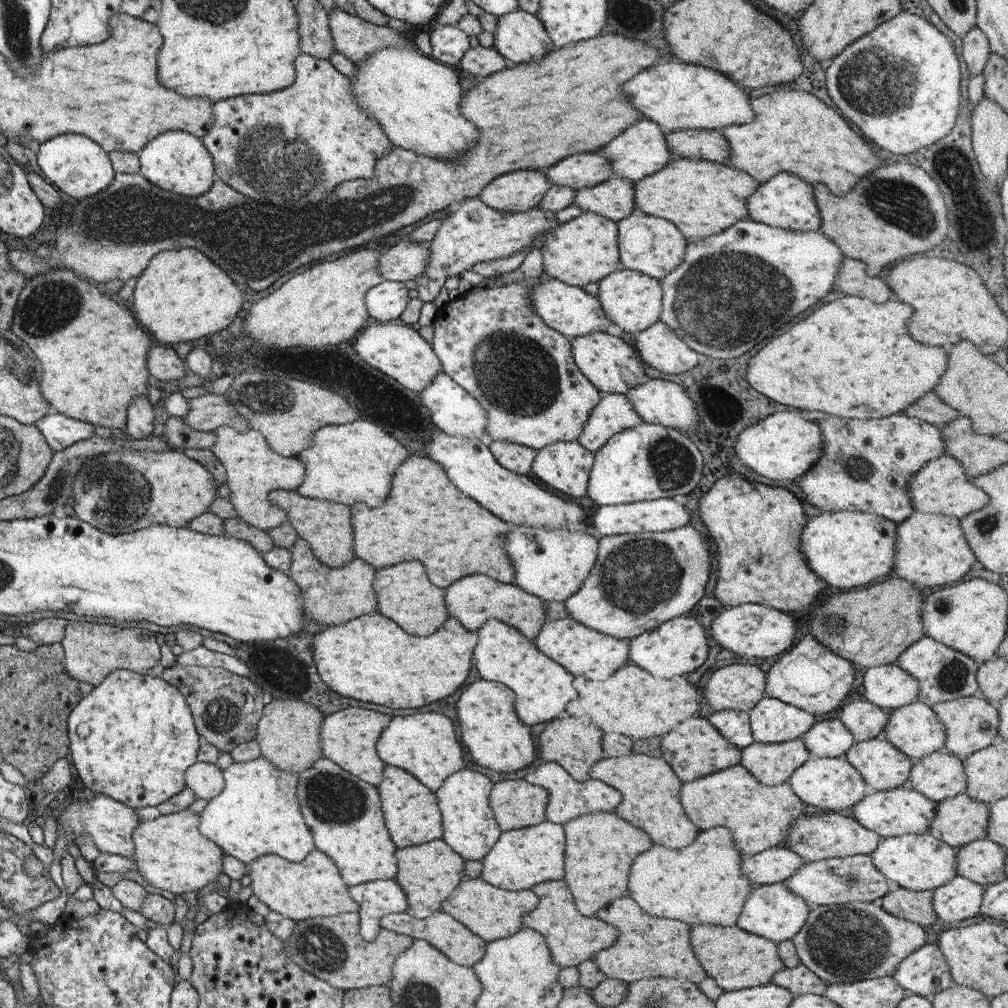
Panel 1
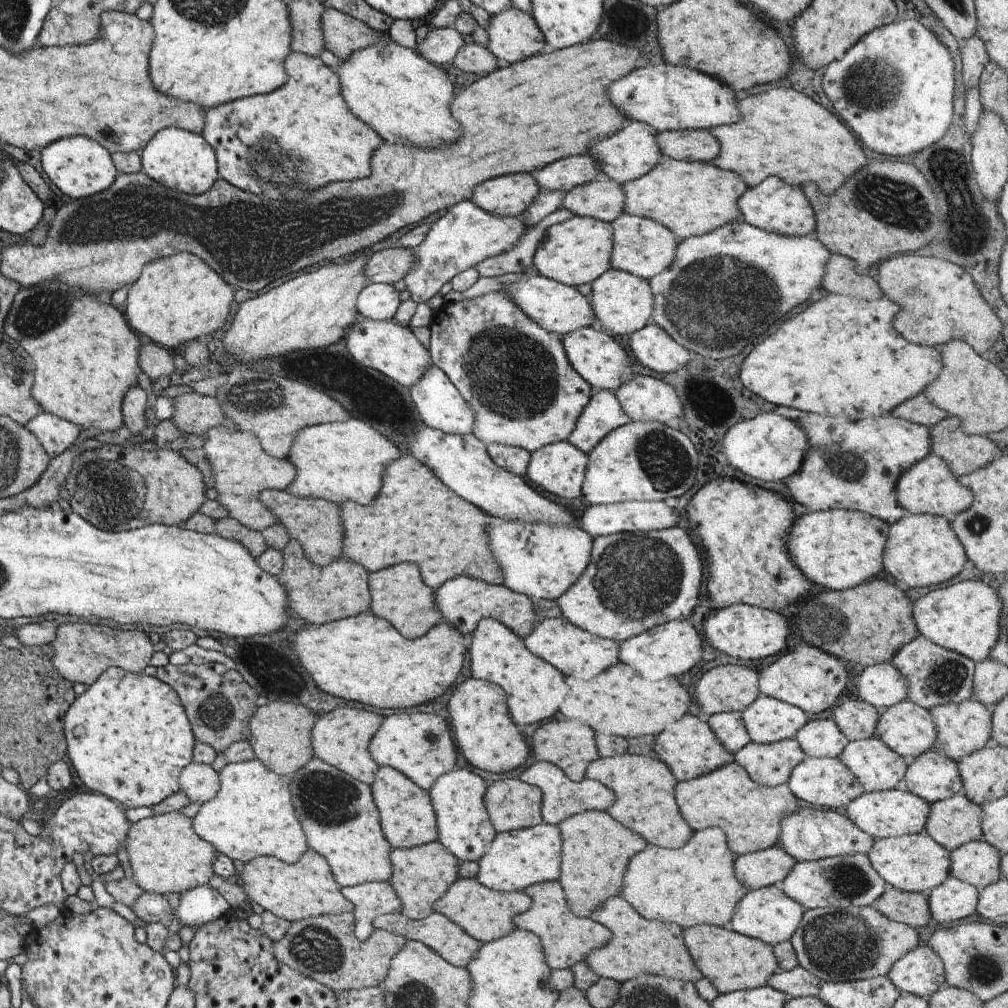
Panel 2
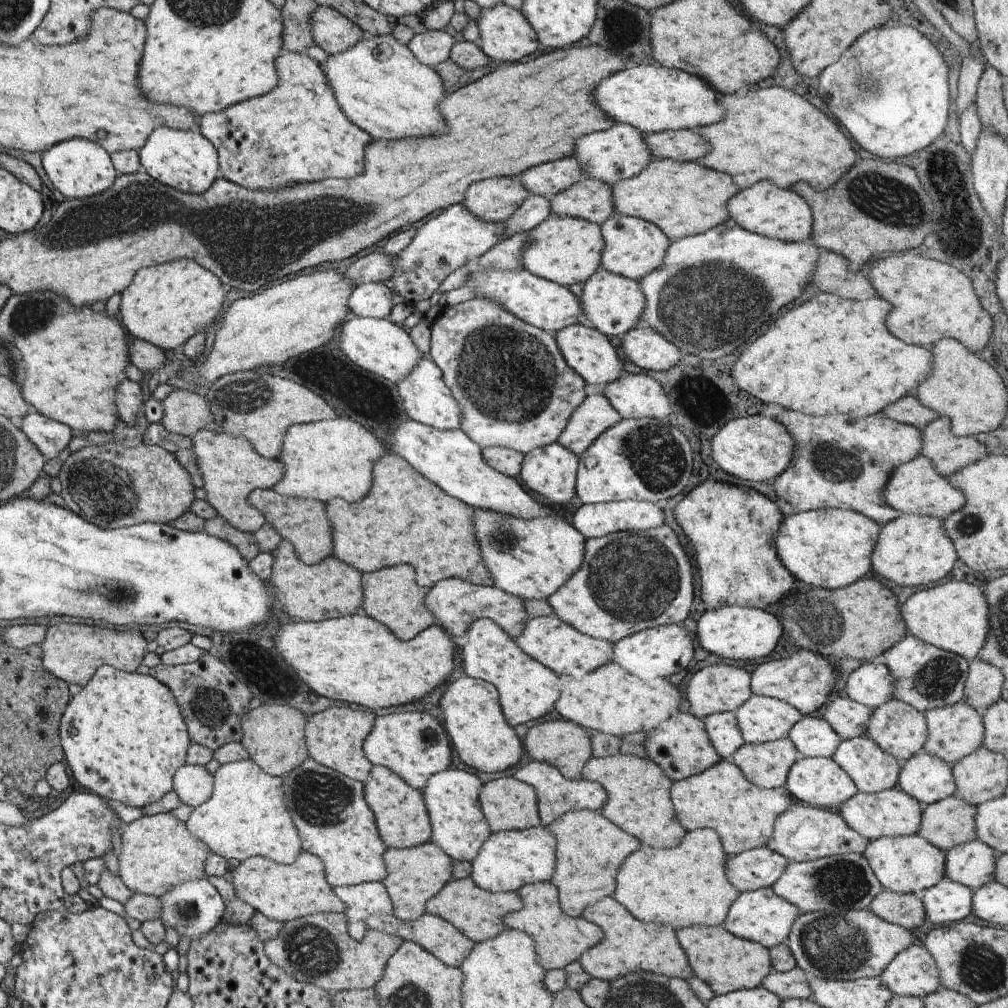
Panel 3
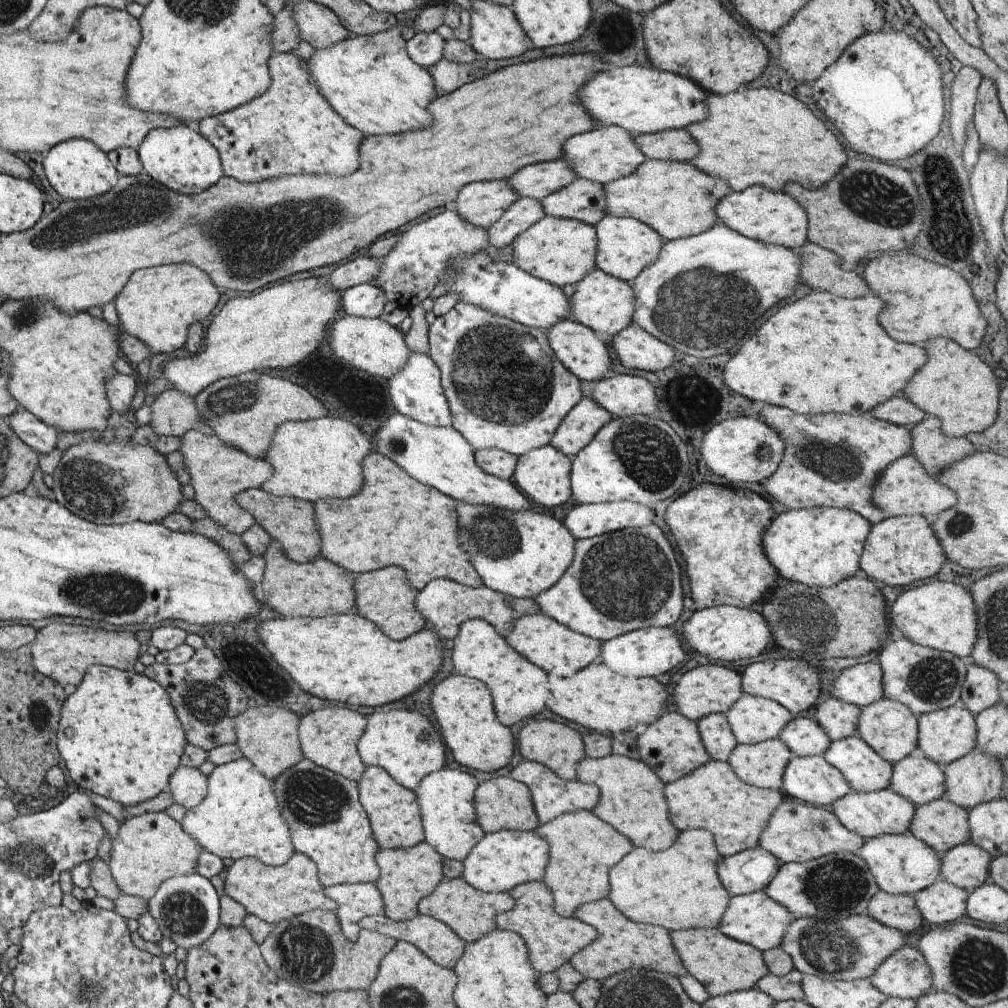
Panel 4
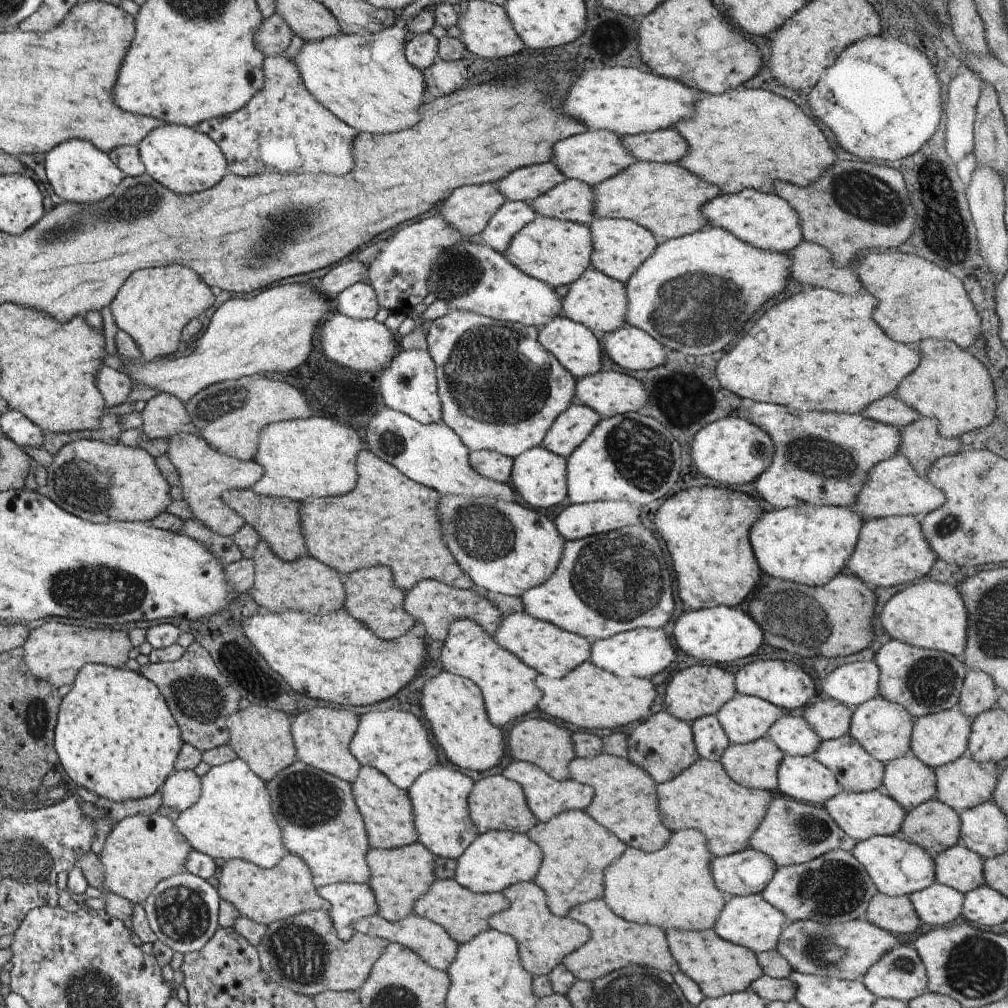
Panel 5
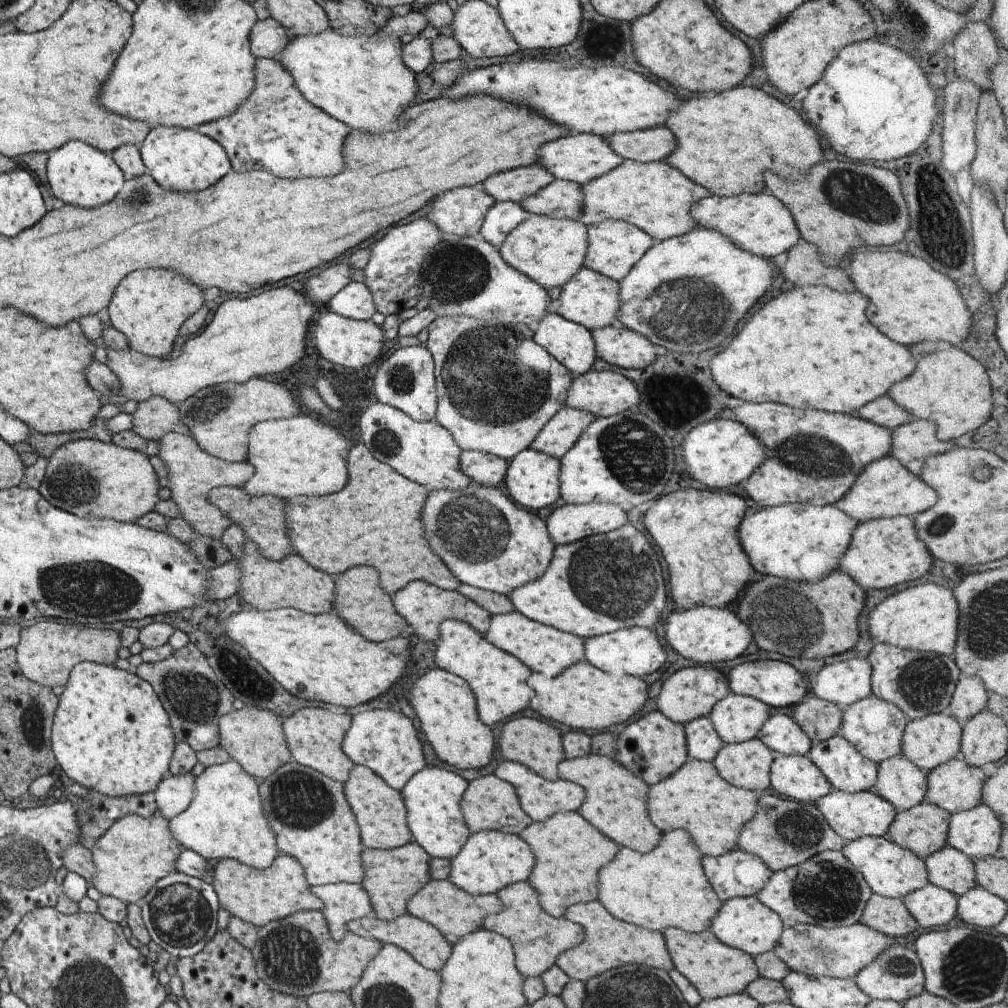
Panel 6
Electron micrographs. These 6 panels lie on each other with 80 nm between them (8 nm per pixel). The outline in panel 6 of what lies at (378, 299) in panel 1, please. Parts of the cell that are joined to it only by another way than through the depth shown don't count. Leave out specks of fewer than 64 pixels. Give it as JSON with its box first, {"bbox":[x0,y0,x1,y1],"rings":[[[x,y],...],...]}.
{"bbox":[325,281,377,321],"rings":[[[351,281],[338,294],[332,296],[325,309],[342,317],[368,321],[377,312],[374,304],[365,284]]]}

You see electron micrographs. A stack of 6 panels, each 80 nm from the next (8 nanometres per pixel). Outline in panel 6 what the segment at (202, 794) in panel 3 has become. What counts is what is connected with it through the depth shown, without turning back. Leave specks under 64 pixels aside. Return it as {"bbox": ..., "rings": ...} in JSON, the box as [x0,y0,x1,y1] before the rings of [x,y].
{"bbox":[154,772,196,819],"rings":[[[188,772],[182,776],[168,774],[154,790],[155,802],[160,814],[166,819],[173,819],[180,812],[186,811],[193,801],[196,778]]]}

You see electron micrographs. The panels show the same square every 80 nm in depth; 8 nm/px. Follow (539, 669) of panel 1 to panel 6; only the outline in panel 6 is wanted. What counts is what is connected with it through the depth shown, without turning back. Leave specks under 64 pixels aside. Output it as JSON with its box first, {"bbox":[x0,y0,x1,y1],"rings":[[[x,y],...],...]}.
{"bbox":[434,620,534,727],"rings":[[[446,620],[440,624],[434,663],[438,669],[446,670],[466,680],[476,700],[478,720],[482,720],[482,724],[488,727],[522,712],[530,704],[530,698],[534,696],[534,690],[528,685],[528,678],[533,674],[530,668],[516,656],[484,640],[484,635],[470,628],[468,624],[459,621]]]}

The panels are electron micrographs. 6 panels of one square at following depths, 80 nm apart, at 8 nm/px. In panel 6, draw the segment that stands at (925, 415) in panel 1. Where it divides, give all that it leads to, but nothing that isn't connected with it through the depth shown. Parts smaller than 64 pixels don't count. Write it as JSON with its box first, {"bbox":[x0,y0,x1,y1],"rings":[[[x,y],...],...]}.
{"bbox":[855,395,912,430],"rings":[[[888,395],[880,396],[868,404],[864,404],[862,408],[856,410],[855,414],[890,430],[912,420],[912,416],[902,406],[895,404]]]}

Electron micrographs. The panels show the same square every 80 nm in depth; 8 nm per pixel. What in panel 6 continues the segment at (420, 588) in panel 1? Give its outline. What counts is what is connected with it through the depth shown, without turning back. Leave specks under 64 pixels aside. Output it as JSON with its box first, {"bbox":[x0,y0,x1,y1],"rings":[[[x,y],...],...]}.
{"bbox":[332,566,407,643],"rings":[[[358,566],[336,578],[336,592],[332,604],[336,614],[360,636],[369,642],[380,643],[397,637],[407,628],[407,622],[398,615],[392,597],[378,584],[378,572],[372,567]]]}

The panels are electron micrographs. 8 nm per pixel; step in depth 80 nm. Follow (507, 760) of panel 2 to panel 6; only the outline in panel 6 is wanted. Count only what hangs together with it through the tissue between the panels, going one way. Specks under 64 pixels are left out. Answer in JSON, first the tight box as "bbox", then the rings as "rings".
{"bbox":[410,668,497,769],"rings":[[[434,668],[412,685],[410,702],[420,721],[420,731],[426,736],[438,759],[457,769],[479,769],[488,766],[497,753],[492,728],[478,720],[476,700],[466,680]]]}

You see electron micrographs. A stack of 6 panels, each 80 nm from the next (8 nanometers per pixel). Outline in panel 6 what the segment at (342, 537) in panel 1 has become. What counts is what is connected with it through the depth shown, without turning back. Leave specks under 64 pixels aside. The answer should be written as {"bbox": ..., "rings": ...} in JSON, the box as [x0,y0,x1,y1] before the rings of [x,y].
{"bbox":[209,487,294,560],"rings":[[[214,487],[209,493],[209,502],[241,527],[249,543],[256,545],[262,556],[268,560],[283,560],[294,553],[286,525],[286,501],[281,497],[271,495],[250,497],[242,487]]]}

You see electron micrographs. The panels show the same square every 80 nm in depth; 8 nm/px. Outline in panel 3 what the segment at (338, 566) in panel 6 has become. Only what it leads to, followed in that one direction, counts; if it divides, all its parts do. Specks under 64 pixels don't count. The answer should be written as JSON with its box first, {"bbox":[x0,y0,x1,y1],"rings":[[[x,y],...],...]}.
{"bbox":[325,453,494,589],"rings":[[[390,453],[377,460],[373,468],[370,494],[366,498],[356,504],[332,499],[326,502],[325,509],[333,528],[334,556],[361,573],[374,572],[394,564],[410,564],[414,567],[417,583],[428,589],[441,580],[451,578],[470,581],[475,585],[494,585],[476,536],[474,508],[444,492],[400,455]]]}

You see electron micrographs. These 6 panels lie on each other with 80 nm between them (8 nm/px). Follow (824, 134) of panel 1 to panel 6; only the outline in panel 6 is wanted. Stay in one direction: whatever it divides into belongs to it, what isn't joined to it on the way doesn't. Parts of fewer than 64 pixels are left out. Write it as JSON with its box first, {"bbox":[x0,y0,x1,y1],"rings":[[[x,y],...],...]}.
{"bbox":[662,86,824,198],"rings":[[[734,86],[710,98],[692,98],[682,102],[678,110],[666,116],[664,126],[674,134],[676,148],[662,162],[674,166],[688,180],[706,188],[712,196],[722,198],[738,196],[744,192],[765,192],[766,170],[778,174],[780,178],[799,177],[800,173],[808,172],[810,167],[819,164],[824,158],[822,137],[810,123],[800,118],[800,114],[794,108],[758,88]]]}

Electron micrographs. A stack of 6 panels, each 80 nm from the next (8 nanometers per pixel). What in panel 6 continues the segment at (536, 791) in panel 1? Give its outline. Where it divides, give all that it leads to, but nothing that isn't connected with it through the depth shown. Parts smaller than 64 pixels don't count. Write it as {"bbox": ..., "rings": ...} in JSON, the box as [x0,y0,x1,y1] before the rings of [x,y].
{"bbox":[460,775,532,835],"rings":[[[494,775],[481,776],[468,782],[462,800],[460,800],[460,812],[464,818],[464,824],[471,833],[478,833],[484,830],[496,830],[512,835],[518,835],[526,826],[532,824],[532,820],[522,812],[512,784],[496,778]]]}

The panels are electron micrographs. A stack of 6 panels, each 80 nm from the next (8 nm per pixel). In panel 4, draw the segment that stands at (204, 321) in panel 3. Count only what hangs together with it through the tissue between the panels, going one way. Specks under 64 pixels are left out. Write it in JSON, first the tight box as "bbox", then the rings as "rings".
{"bbox":[115,262,220,410],"rings":[[[188,262],[134,272],[134,280],[130,280],[130,284],[125,284],[115,303],[123,331],[138,337],[150,347],[150,358],[146,358],[135,367],[139,386],[130,404],[131,410],[138,410],[145,403],[147,395],[143,387],[149,383],[148,374],[152,356],[167,352],[170,354],[176,348],[182,348],[186,342],[186,334],[189,334],[189,328],[194,323],[204,321],[216,308],[218,300],[220,292],[214,286],[212,278]]]}

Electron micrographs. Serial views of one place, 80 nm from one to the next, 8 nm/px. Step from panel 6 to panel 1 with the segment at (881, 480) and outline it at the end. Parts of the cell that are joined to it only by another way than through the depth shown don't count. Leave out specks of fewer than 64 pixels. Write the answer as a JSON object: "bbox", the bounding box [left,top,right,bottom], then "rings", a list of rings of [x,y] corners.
{"bbox":[907,456,989,519],"rings":[[[942,456],[926,464],[909,481],[907,489],[913,510],[918,513],[934,513],[963,519],[989,503],[988,493],[985,493],[971,481],[959,460],[950,456]]]}

